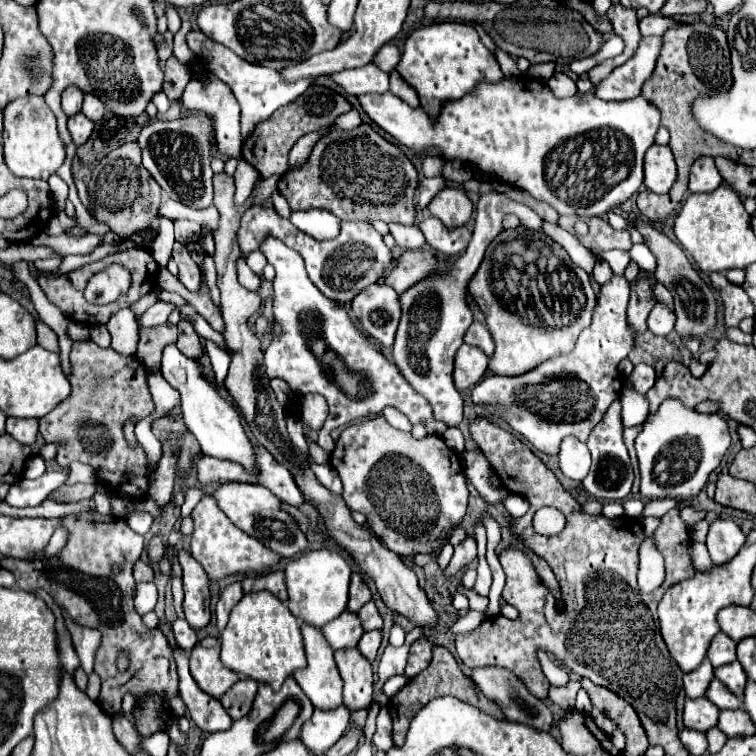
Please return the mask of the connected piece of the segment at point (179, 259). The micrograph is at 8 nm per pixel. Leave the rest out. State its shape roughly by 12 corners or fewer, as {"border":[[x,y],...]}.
{"border":[[175,242],[173,260],[187,290],[199,290],[199,266],[189,250]]}

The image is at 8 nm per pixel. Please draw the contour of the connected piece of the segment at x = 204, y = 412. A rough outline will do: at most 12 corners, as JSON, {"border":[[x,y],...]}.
{"border":[[175,344],[161,372],[201,452],[255,468],[237,410]]}

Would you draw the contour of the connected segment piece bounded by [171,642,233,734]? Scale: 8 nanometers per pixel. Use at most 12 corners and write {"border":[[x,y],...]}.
{"border":[[171,642],[181,700],[191,720],[209,734],[233,720],[219,700],[191,678],[187,652]]}

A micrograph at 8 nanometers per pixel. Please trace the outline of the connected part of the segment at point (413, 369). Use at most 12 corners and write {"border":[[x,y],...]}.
{"border":[[481,192],[473,238],[449,268],[401,294],[391,358],[447,426],[463,420],[453,356],[473,324],[465,298],[507,214],[543,220]]}

